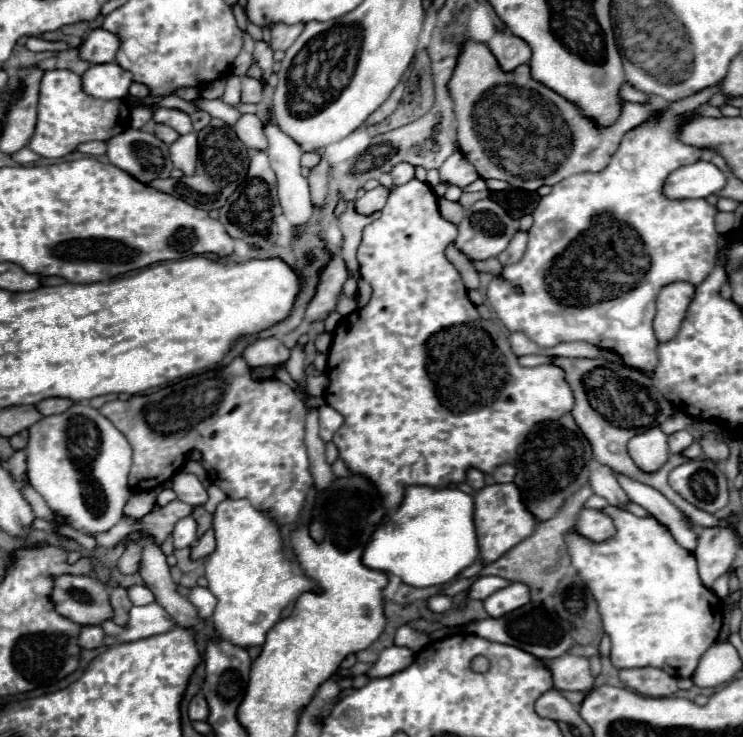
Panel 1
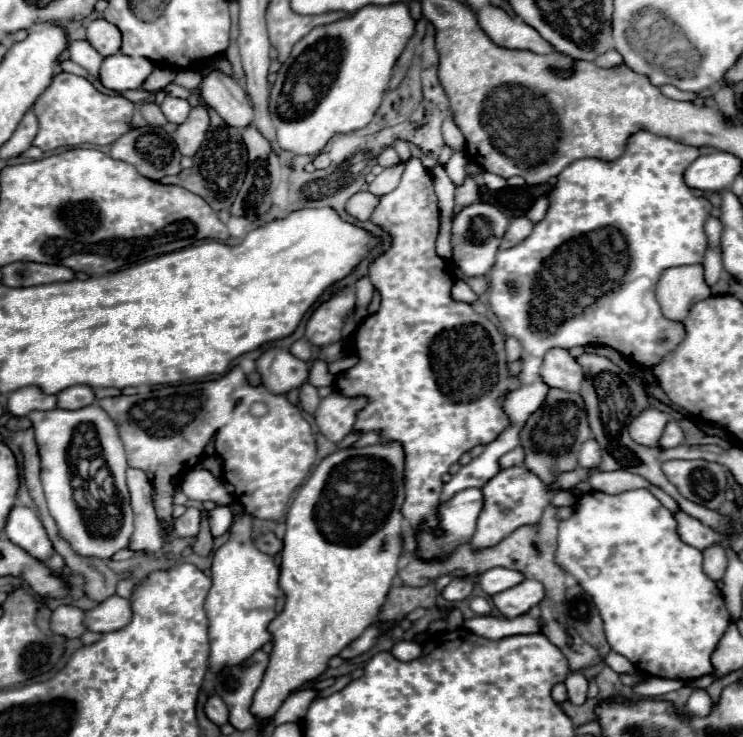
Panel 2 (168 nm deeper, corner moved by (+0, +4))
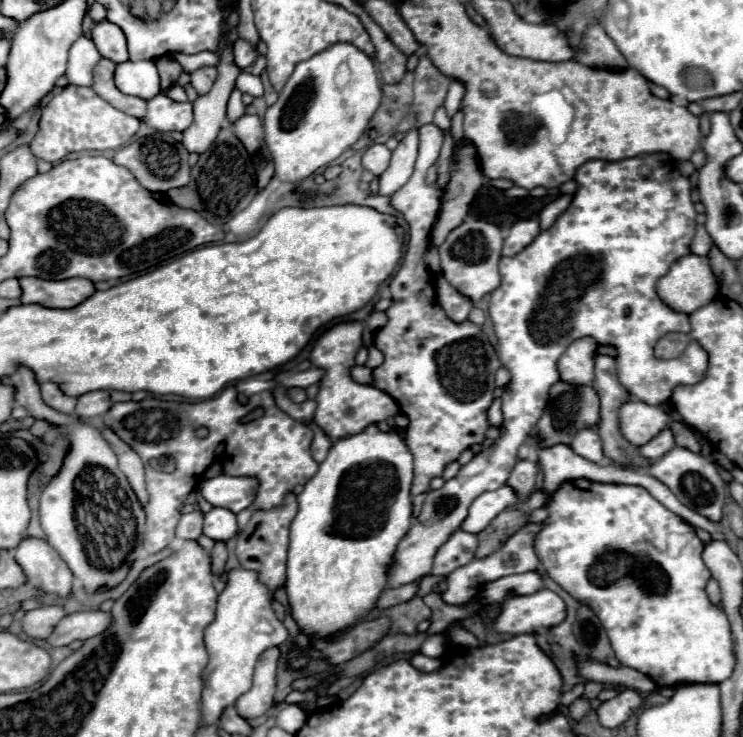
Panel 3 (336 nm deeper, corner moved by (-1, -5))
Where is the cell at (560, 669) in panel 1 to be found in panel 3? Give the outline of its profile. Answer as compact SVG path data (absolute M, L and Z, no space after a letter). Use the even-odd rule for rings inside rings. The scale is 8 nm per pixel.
M580 697L580 699L576 699L572 705L570 705L570 717L572 719L582 719L586 713L590 713L592 709L590 709L590 703L588 703L588 699L584 699L584 697Z

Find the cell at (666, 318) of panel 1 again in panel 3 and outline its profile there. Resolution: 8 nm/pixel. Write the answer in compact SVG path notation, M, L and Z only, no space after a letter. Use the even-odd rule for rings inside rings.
M686 255L682 259L678 259L670 267L670 271L658 281L656 293L672 311L692 315L698 307L704 307L704 305L708 305L708 303L712 303L716 299L718 287L716 287L716 279L714 279L714 273L710 269L708 259L698 257L698 255Z

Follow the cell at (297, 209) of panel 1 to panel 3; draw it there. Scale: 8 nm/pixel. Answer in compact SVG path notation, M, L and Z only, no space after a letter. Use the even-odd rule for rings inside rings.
M238 39L234 43L234 49L232 51L234 51L234 63L240 69L250 67L258 59L258 49L254 45L250 45L246 39Z

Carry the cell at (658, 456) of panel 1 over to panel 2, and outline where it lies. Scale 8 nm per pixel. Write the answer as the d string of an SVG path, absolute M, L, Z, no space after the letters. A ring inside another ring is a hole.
M645 408L631 424L629 424L629 436L643 446L657 446L665 424L671 419L670 414L661 412L655 408Z

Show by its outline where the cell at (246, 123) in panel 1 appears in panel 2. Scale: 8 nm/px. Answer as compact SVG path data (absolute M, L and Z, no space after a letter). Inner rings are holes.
M213 70L201 78L197 86L201 98L221 116L229 126L245 128L253 122L253 108L245 90L227 74Z

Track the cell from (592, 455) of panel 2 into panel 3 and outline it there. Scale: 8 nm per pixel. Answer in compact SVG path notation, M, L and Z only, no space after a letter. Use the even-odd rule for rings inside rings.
M578 431L574 441L572 441L574 451L578 451L578 455L582 455L584 459L590 459L592 463L600 463L604 459L602 455L602 441L598 437L596 431Z

